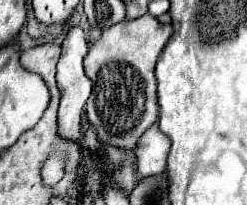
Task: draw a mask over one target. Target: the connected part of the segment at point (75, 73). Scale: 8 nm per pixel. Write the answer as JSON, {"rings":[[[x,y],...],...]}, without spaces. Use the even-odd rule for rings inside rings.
{"rings":[[[70,28],[66,40],[62,42],[62,56],[58,62],[58,72],[56,72],[56,80],[58,80],[58,88],[62,94],[60,100],[60,108],[58,108],[58,136],[64,142],[76,142],[82,138],[82,130],[80,130],[80,118],[82,118],[82,110],[84,104],[92,92],[92,82],[84,72],[82,60],[88,52],[88,40],[86,40],[86,32],[82,28]]]}

